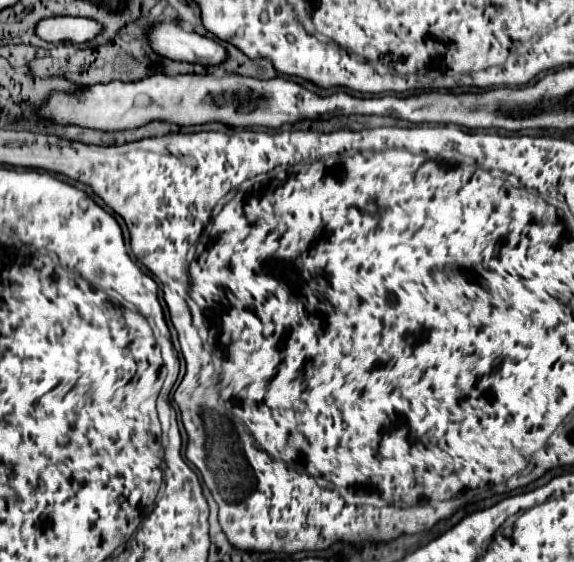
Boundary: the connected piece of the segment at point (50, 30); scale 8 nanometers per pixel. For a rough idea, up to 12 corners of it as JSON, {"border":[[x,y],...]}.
{"border":[[50,17],[36,37],[50,43],[86,43],[102,27],[84,17]]}

